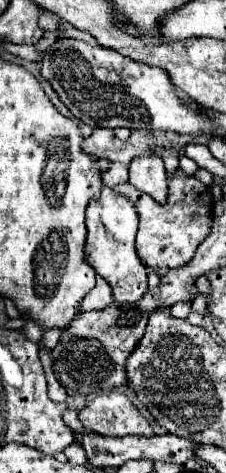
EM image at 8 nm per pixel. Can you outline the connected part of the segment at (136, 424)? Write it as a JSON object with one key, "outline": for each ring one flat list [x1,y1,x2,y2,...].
{"outline":[[117,391,99,395,79,411,79,421,85,429,97,435,139,435,151,437,151,423,131,405,131,401]]}

